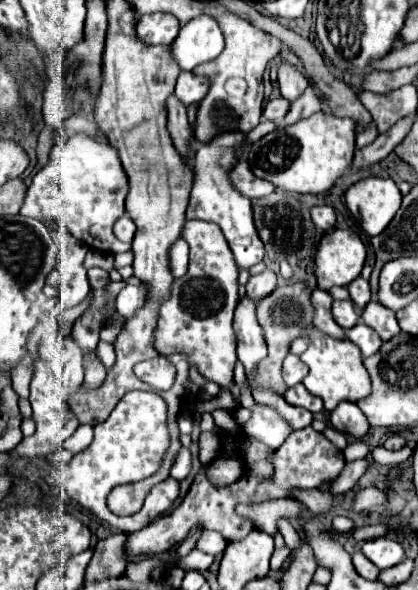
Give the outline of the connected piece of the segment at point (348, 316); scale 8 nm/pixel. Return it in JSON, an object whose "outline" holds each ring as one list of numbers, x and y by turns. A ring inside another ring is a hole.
{"outline":[[336,299,332,303,332,315,334,315,334,321,342,327,342,329,350,329,358,323,358,313,354,309,354,303,350,299]]}

